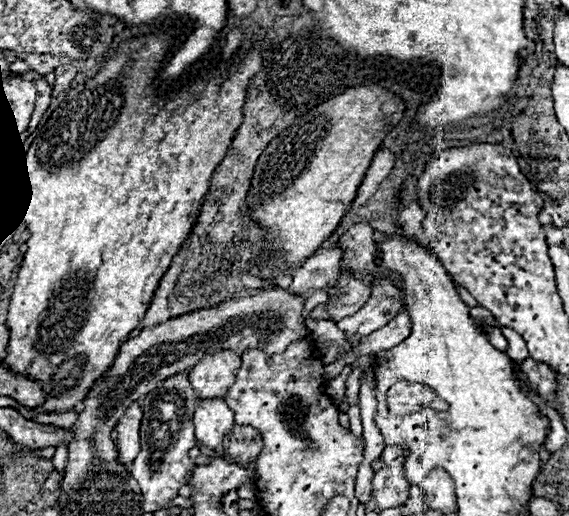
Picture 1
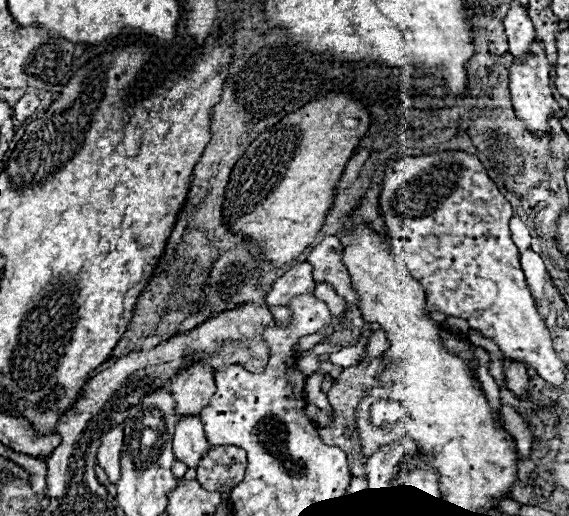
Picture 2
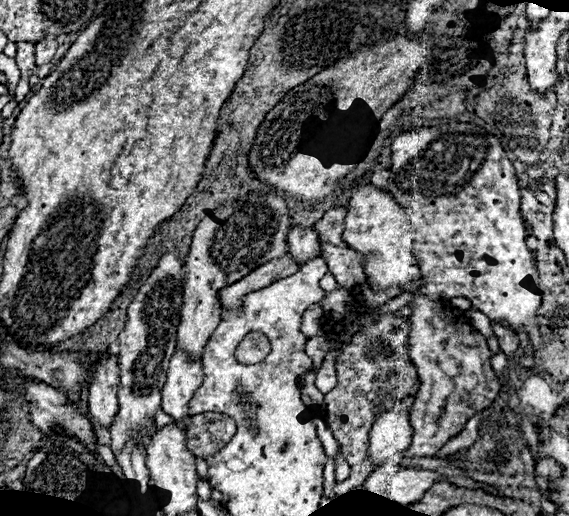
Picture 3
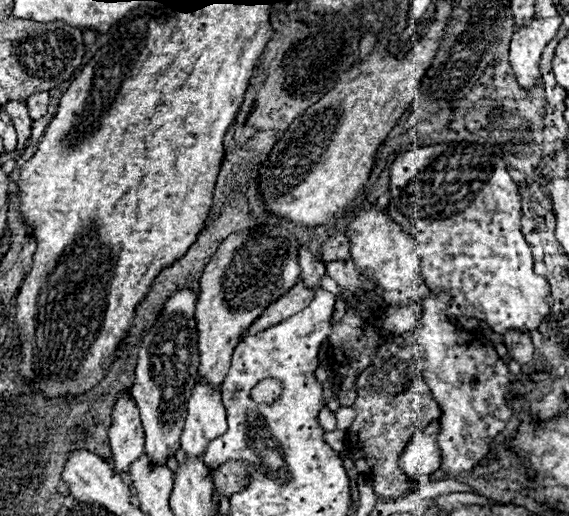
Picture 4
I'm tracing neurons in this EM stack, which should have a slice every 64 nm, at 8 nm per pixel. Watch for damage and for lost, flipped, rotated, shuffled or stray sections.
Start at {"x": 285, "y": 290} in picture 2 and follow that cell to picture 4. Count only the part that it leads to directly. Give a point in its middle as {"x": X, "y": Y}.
{"x": 312, "y": 271}

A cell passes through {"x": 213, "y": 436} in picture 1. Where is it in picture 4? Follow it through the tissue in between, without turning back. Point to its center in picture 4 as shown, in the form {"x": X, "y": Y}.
{"x": 207, "y": 421}

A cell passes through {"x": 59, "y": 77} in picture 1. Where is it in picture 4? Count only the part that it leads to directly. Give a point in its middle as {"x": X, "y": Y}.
{"x": 38, "y": 104}

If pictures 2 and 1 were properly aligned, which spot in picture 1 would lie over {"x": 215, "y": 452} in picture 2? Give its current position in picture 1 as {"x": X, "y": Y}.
{"x": 235, "y": 427}

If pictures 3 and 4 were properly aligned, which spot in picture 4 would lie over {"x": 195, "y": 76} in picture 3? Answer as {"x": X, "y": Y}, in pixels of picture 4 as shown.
{"x": 188, "y": 123}

